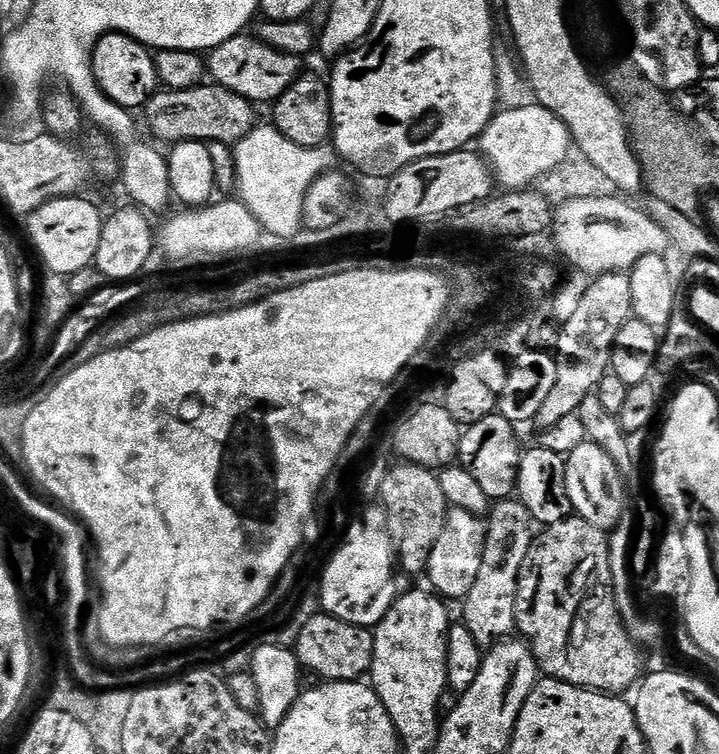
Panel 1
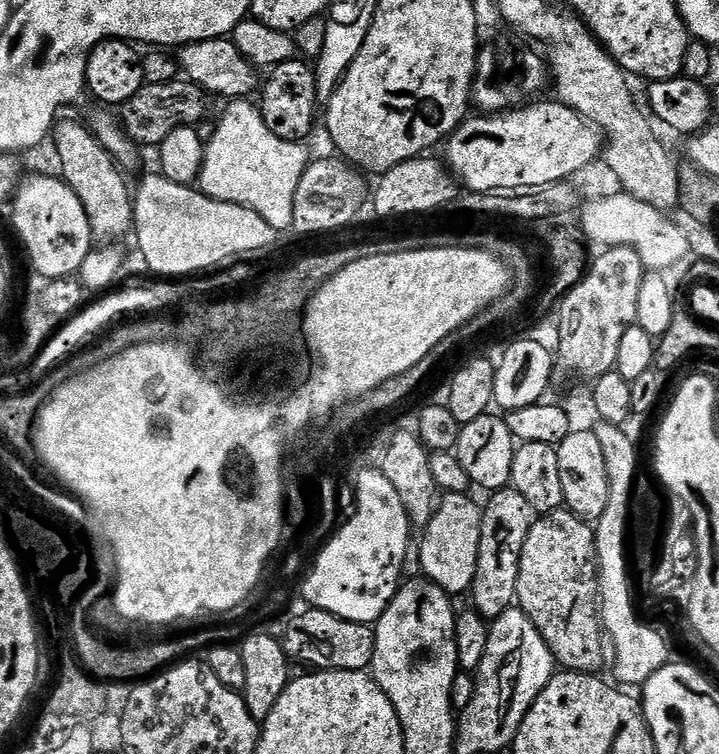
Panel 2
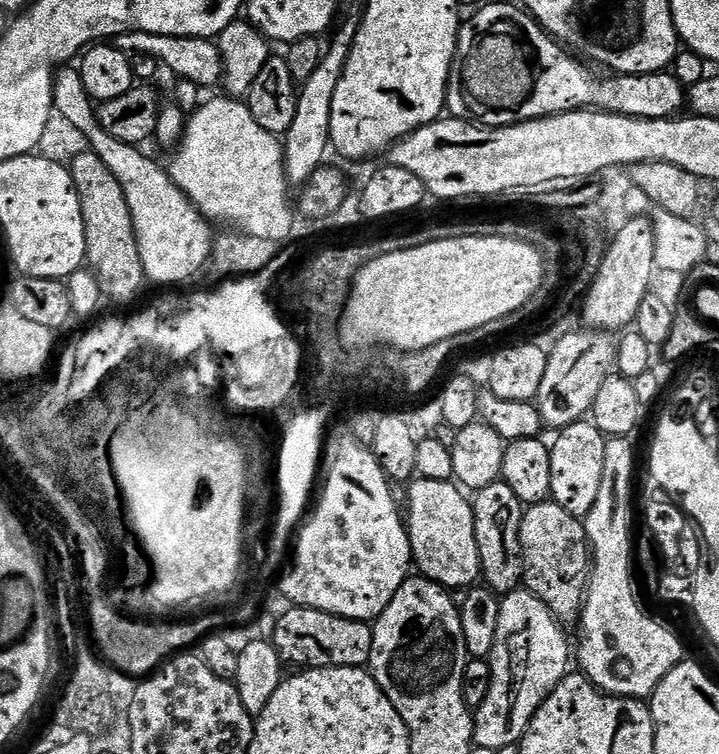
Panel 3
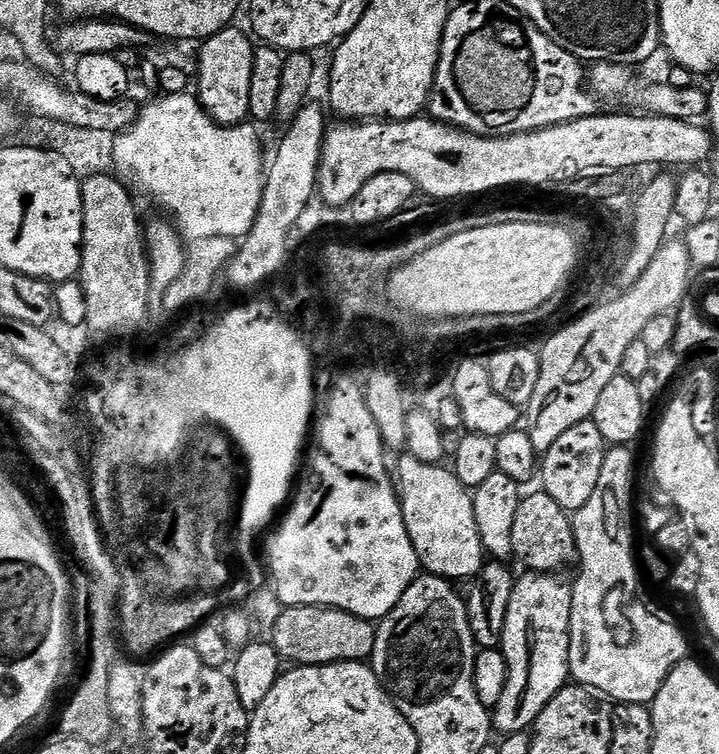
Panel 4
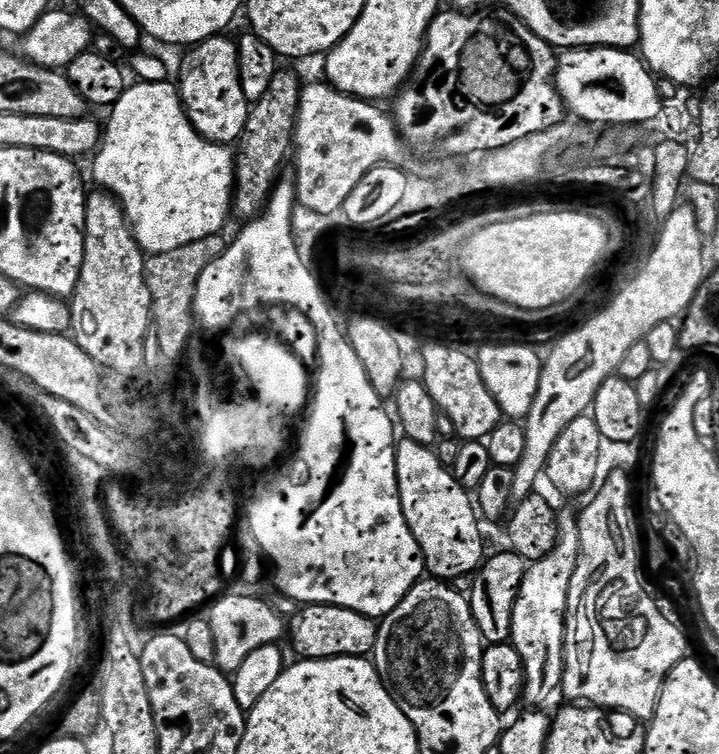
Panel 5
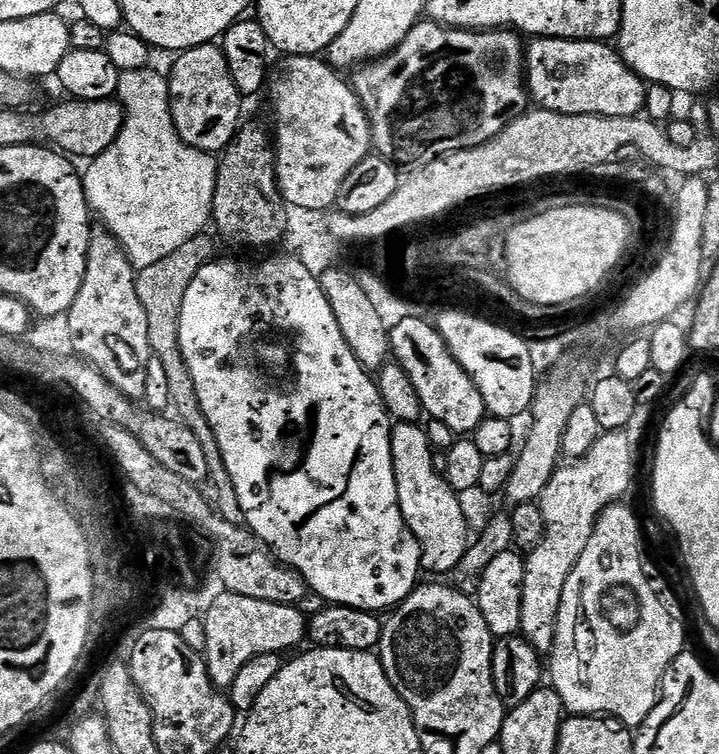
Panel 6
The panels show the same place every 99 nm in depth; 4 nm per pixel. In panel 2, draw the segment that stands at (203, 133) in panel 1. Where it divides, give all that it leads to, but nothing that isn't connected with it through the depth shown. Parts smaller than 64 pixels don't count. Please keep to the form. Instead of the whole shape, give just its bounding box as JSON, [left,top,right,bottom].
[118,78,208,146]

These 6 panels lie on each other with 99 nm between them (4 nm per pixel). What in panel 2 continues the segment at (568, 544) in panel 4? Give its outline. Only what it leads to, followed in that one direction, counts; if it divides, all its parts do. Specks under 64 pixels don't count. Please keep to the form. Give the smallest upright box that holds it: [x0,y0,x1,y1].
[516,510,606,672]

